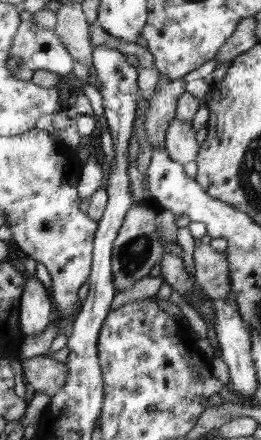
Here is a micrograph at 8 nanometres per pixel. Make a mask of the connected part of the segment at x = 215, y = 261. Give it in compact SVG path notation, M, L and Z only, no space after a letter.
M210 244L196 246L194 253L197 256L197 280L202 291L211 300L231 297L227 253L214 250Z

